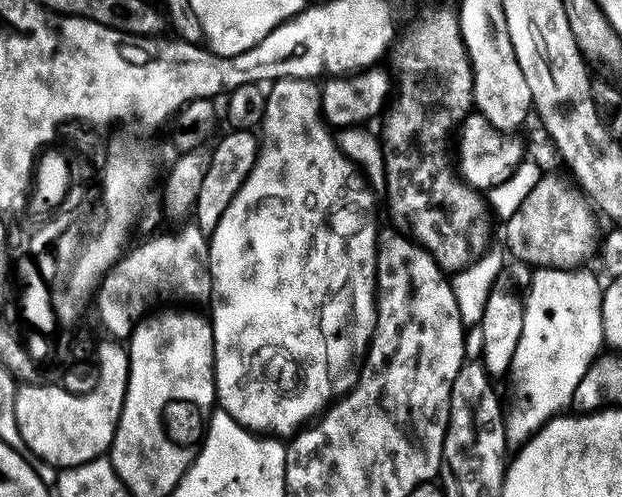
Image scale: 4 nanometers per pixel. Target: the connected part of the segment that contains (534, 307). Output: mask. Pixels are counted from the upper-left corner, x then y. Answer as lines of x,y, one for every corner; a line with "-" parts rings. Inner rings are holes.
539,271
534,274
529,288
523,307
525,331
513,366
513,377
519,380
519,393
523,398
512,409
510,406
505,417
507,444
511,447
525,446
549,422
574,406
577,387
581,387
585,375
605,349
603,335
591,335
595,331
589,323
589,317
603,315
605,289
602,284
593,285
591,289
585,287
583,295
569,295
567,287
563,287
563,291
551,287
549,276
-
579,299
585,299
585,305

